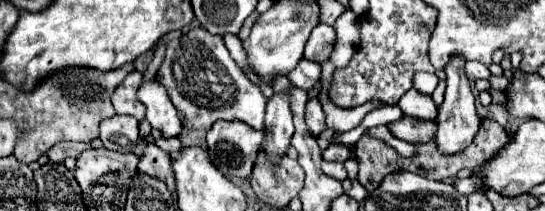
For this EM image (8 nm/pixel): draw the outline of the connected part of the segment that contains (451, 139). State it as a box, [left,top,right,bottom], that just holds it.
[436,57,480,155]

